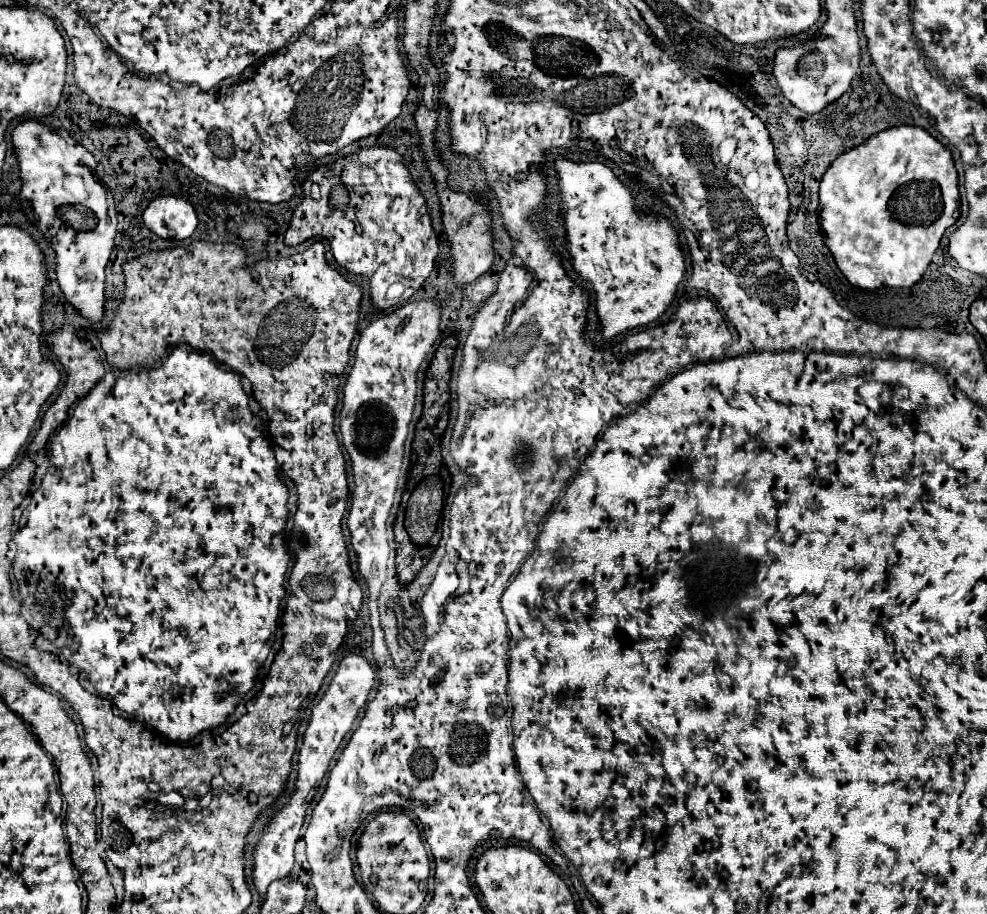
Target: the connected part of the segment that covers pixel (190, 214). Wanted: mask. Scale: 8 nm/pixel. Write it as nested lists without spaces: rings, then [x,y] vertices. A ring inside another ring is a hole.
[[[159,197],[143,213],[145,227],[161,239],[187,239],[197,229],[197,215],[189,201],[179,197]]]

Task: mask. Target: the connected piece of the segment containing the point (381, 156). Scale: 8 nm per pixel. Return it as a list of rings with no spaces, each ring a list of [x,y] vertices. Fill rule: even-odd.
[[[386,146],[364,147],[358,153],[340,158],[339,162],[343,164],[340,177],[331,173],[325,177],[321,171],[315,171],[303,183],[305,199],[291,217],[289,229],[285,233],[285,245],[305,243],[311,237],[327,241],[335,261],[341,267],[367,279],[371,305],[375,309],[385,311],[397,307],[413,297],[413,293],[423,285],[435,267],[437,235],[431,229],[427,205],[421,199],[409,169],[405,167],[404,157],[393,149],[387,149]],[[364,167],[375,170],[377,182],[366,185],[366,195],[359,197],[352,187],[362,183],[360,174]],[[311,185],[319,187],[317,199],[311,195]],[[345,189],[348,193],[345,193]],[[349,195],[348,207],[355,208],[355,219],[361,231],[355,229],[355,221],[345,210],[345,201],[349,201]],[[353,236],[359,236],[359,239],[353,239]]]

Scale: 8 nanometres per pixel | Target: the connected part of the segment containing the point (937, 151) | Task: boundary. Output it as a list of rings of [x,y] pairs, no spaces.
[[[915,125],[885,129],[867,139],[867,143],[837,157],[821,179],[819,223],[825,245],[849,283],[861,289],[915,285],[929,267],[945,231],[959,219],[961,197],[957,183],[957,171],[949,149]]]

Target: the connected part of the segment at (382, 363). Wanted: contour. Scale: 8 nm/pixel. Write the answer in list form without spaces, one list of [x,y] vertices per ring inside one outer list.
[[[409,301],[393,313],[371,321],[359,337],[353,367],[343,387],[339,429],[343,445],[351,457],[355,479],[347,527],[351,531],[351,547],[357,553],[361,573],[377,573],[387,563],[387,547],[381,545],[387,545],[385,527],[397,489],[407,425],[413,415],[417,369],[439,335],[439,317],[439,303]]]

